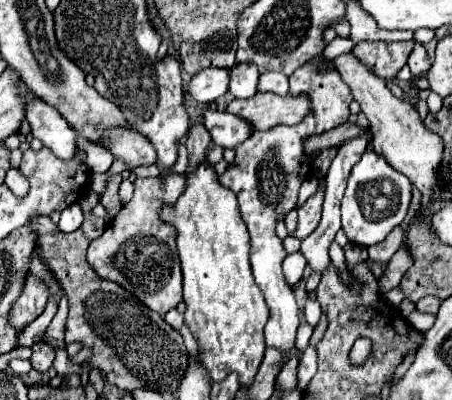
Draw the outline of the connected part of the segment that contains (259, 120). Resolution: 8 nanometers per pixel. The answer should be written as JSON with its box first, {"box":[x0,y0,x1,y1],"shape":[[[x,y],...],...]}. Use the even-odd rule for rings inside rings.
{"box":[226,93,310,131],"shape":[[[260,93],[250,99],[234,99],[228,103],[226,111],[238,115],[244,121],[250,121],[254,129],[266,131],[280,123],[296,125],[310,111],[310,99],[302,97],[278,97],[274,93]]]}

